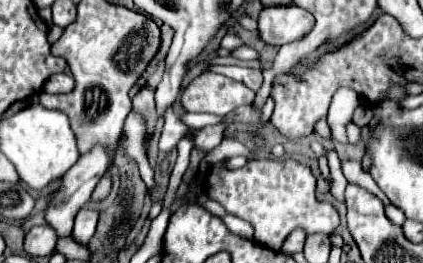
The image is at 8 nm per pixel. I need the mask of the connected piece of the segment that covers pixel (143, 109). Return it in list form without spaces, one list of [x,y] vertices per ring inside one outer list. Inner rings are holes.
[[[143,86],[137,96],[133,98],[133,112],[139,114],[145,120],[145,130],[147,130],[147,150],[149,150],[149,140],[155,132],[157,124],[157,112],[155,112],[155,90],[149,86]]]

